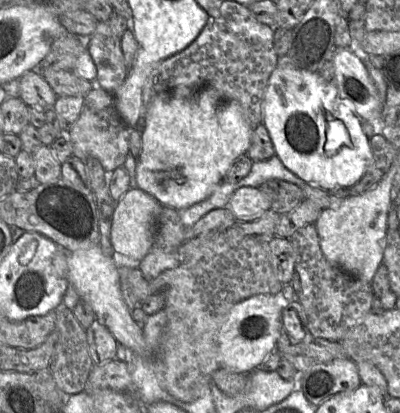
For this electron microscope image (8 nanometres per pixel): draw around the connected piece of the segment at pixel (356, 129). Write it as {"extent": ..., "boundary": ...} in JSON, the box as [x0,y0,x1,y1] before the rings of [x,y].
{"extent":[263,65,372,190],"boundary":[[[280,65],[274,69],[269,77],[263,99],[263,121],[267,128],[275,149],[275,155],[279,157],[282,163],[295,175],[304,180],[311,186],[318,186],[327,190],[344,189],[354,186],[365,174],[372,164],[372,150],[369,138],[362,130],[362,120],[355,113],[353,108],[340,96],[334,83],[326,81],[318,73],[294,68],[290,65]]]}

